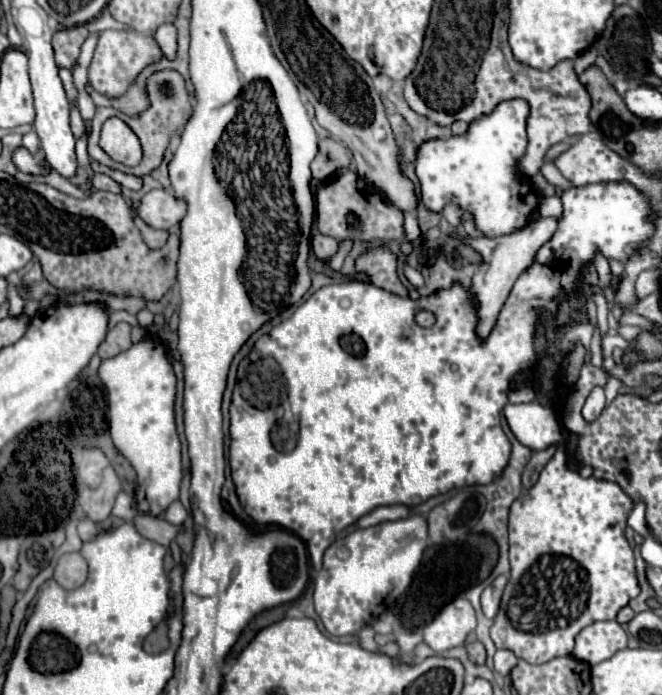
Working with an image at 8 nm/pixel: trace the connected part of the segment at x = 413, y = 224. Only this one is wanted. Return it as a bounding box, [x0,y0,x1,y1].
[406,214,422,242]

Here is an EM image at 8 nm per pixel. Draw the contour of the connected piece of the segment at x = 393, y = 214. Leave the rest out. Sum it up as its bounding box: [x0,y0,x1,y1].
[316,170,404,242]

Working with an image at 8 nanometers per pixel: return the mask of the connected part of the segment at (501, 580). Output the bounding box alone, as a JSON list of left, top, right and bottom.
[482,576,508,618]

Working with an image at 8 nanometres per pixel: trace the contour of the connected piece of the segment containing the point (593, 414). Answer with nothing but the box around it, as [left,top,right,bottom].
[582,388,606,420]

